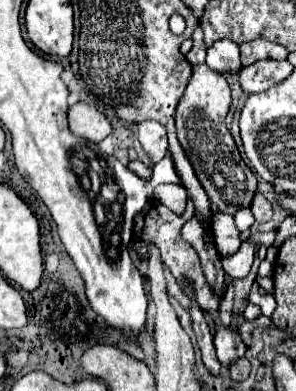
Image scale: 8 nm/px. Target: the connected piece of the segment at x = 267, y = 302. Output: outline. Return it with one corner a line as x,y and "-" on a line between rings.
254,282
252,290
250,290
250,302
258,304
262,308
264,316
272,316
272,312
276,310
276,298
274,298
274,294
260,294
259,288
258,284

